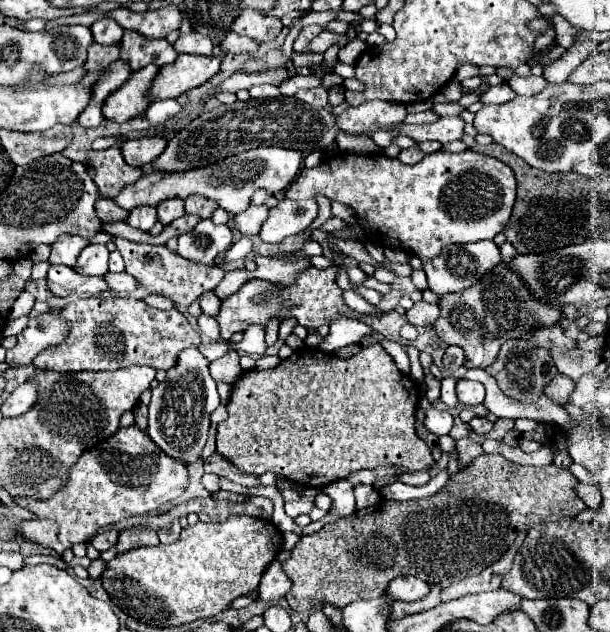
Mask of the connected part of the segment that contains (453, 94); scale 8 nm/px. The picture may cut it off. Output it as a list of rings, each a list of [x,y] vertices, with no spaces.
[[[453,78],[445,88],[443,88],[443,94],[445,94],[445,98],[449,100],[449,102],[457,102],[459,98],[461,98],[461,82],[457,80],[457,78]]]

